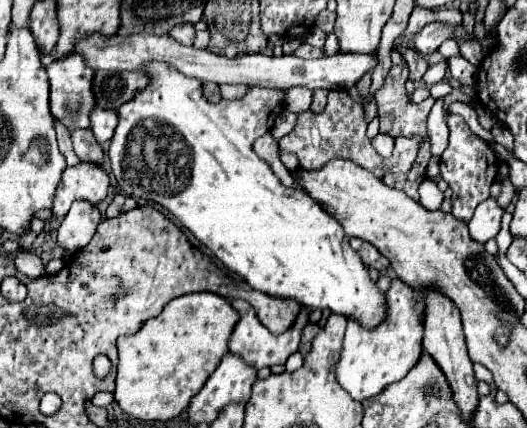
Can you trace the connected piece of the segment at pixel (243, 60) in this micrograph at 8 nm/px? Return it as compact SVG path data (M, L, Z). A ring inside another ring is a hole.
M89 35L81 39L75 47L75 53L85 57L89 67L103 71L143 71L145 63L151 61L167 61L167 65L175 67L179 73L187 77L195 77L199 81L213 83L243 83L243 85L259 85L271 89L291 89L291 87L309 87L309 89L351 89L365 73L373 71L377 65L377 57L365 53L347 53L333 55L321 59L301 59L295 55L269 57L269 55L237 55L227 59L225 55L215 55L211 51L199 51L195 47L187 47L177 43L171 35Z

